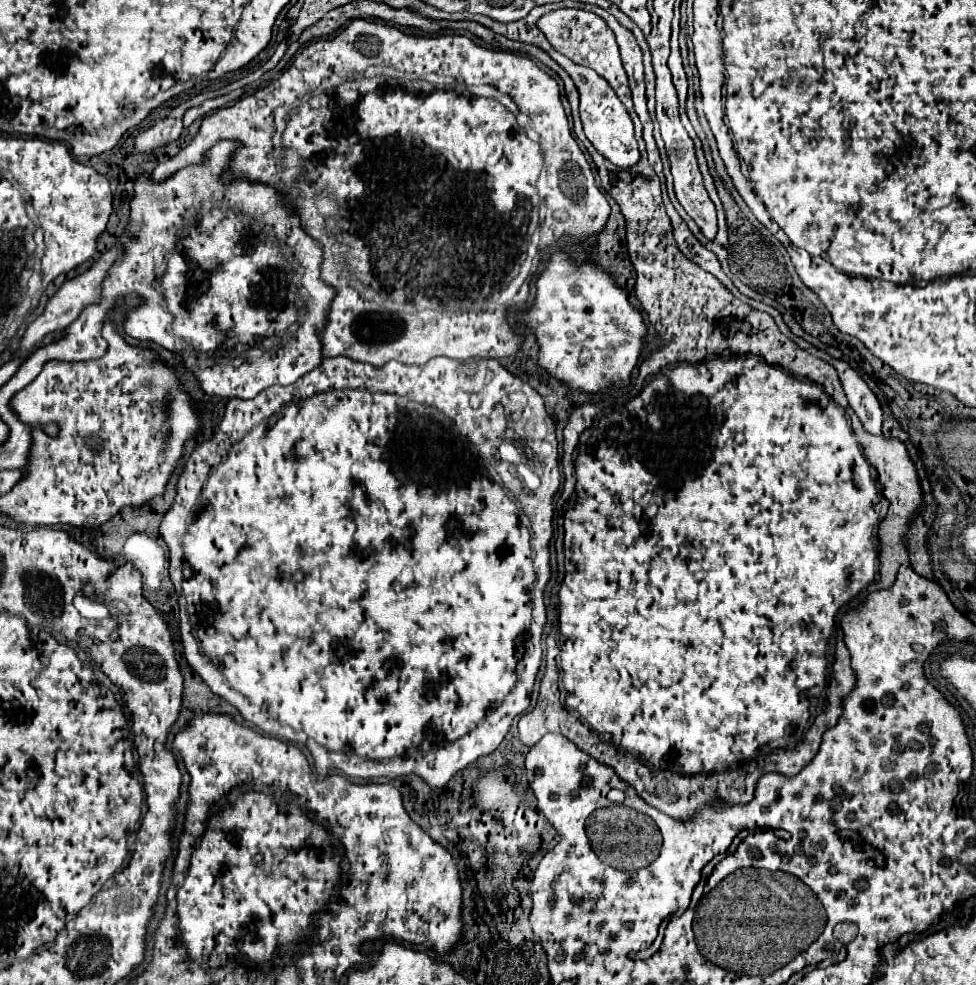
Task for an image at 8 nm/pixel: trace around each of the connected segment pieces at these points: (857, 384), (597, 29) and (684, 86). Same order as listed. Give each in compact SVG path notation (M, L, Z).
M826 356L826 362L830 362L838 370L838 376L842 380L842 386L844 386L844 392L848 398L848 404L858 414L864 428L872 434L880 434L882 408L880 408L880 402L874 396L874 392L868 388L868 384L858 376L858 372L848 362L836 360L832 356Z
M558 8L558 10L552 10L552 12L544 14L538 20L538 28L544 32L544 36L548 38L548 42L560 54L568 56L576 64L592 68L604 80L607 80L610 86L614 88L614 92L620 96L620 100L624 102L626 110L630 114L634 114L630 86L628 86L628 78L626 78L624 66L622 66L622 60L620 60L620 50L618 50L618 44L616 44L616 36L608 28L608 24L604 24L604 20L600 16L594 16L592 12L580 10L580 8Z
M676 4L676 14L674 14L674 20L672 20L672 38L670 38L670 72L672 72L672 78L674 78L674 86L678 90L678 98L680 98L680 112L682 108L686 108L686 92L688 92L688 80L686 80L686 72L684 72L684 66L682 66L682 56L680 56L680 46L678 46L678 34L680 34L680 28L678 28L678 22L680 22L680 4Z

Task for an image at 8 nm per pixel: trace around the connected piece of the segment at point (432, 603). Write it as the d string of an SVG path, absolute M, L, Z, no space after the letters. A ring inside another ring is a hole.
M344 356L328 358L320 364L320 368L314 368L296 380L296 384L284 388L266 388L260 392L260 396L256 396L256 400L228 400L224 418L214 438L194 448L180 474L178 494L160 524L160 534L170 548L170 570L180 604L180 636L184 656L190 668L202 676L214 694L242 712L245 722L266 735L306 744L314 754L314 766L320 776L326 776L332 768L342 770L346 776L366 780L380 776L398 778L414 772L432 788L442 788L470 762L494 752L504 740L514 716L526 712L530 706L530 692L542 660L540 636L546 624L544 586L550 580L549 543L554 532L553 502L560 486L560 466L554 422L546 414L542 398L534 388L530 388L530 384L508 374L510 372L498 360L460 363L440 356L424 366L404 366L392 360L384 368L374 370L367 363L354 362ZM514 394L524 394L520 412L514 412L508 404L508 398ZM500 442L514 442L526 450L522 463L515 464L515 470L506 470L506 482L515 484L504 484L502 476L496 472L497 463L488 460L494 460L498 452L498 448L492 444ZM354 754L364 756L364 760L378 762L352 762Z

